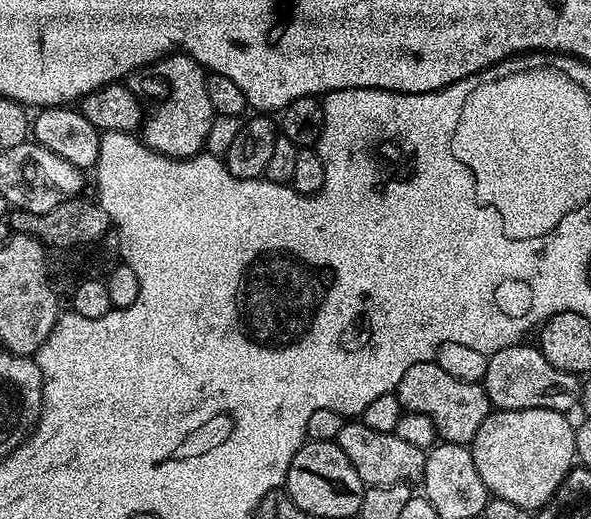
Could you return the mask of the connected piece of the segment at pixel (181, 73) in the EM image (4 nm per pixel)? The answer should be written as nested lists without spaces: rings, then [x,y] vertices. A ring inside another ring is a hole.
[[[174,53],[142,67],[133,81],[131,90],[143,104],[139,135],[145,146],[172,159],[192,159],[196,155],[193,150],[193,107],[213,107],[211,101],[205,103],[205,96],[209,94],[205,68],[189,55]]]

